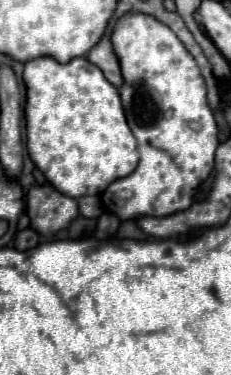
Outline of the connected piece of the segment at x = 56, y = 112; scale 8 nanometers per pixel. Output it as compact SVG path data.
M39 57L25 63L22 77L27 87L27 103L24 106L27 151L31 161L39 167L39 171L55 191L73 199L79 199L83 195L99 195L113 181L127 177L137 167L139 151L135 137L125 121L119 93L111 83L107 83L99 67L87 63L85 57L77 57L65 65L57 63L51 57Z

